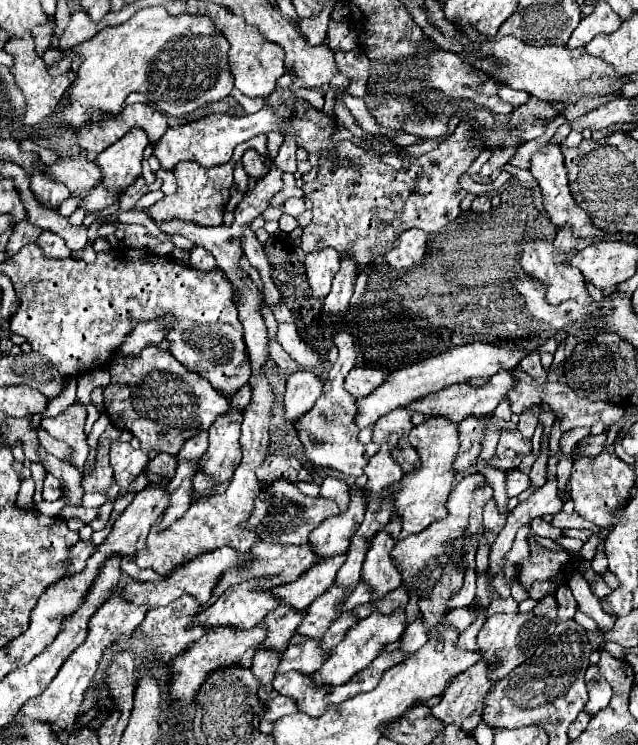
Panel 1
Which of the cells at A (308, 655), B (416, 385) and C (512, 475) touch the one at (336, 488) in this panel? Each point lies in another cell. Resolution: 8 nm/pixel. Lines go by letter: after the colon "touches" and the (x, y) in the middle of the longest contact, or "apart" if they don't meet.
A: apart
B: apart
C: apart

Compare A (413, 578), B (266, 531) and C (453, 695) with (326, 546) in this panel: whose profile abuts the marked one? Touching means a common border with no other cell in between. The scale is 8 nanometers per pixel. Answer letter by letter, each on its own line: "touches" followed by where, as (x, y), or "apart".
A: apart
B: touches (319, 525)
C: apart

